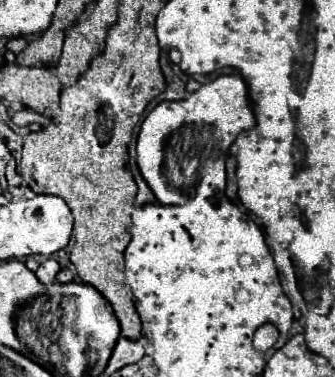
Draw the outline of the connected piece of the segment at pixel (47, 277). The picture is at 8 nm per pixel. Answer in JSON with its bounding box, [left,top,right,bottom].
[35,257,59,283]

